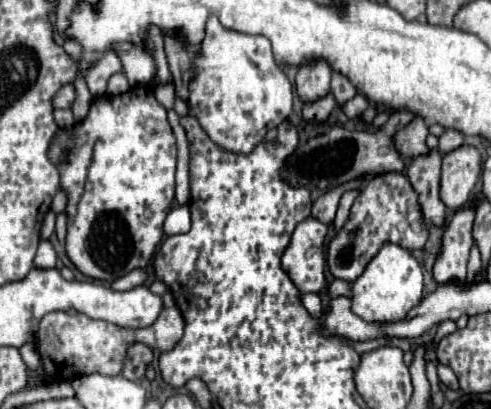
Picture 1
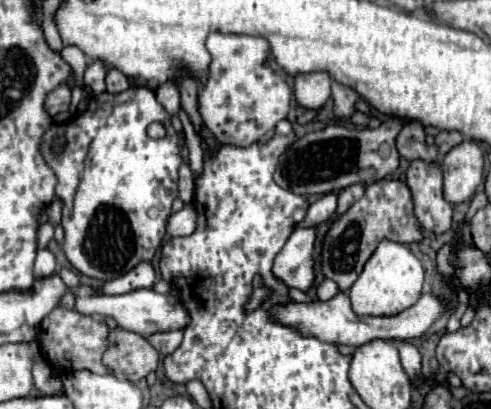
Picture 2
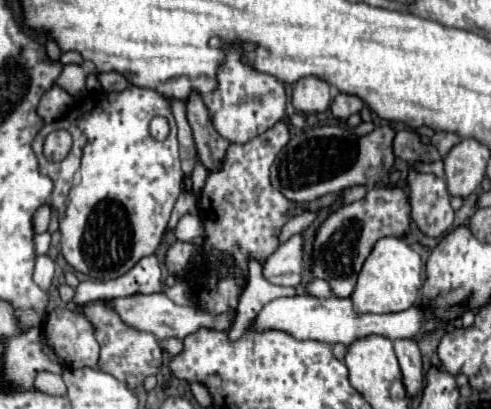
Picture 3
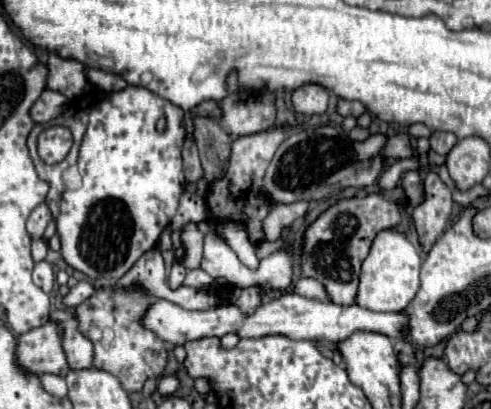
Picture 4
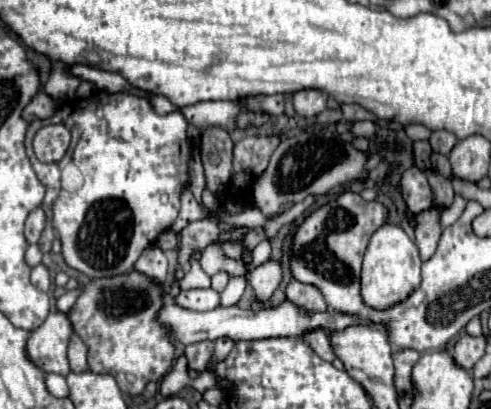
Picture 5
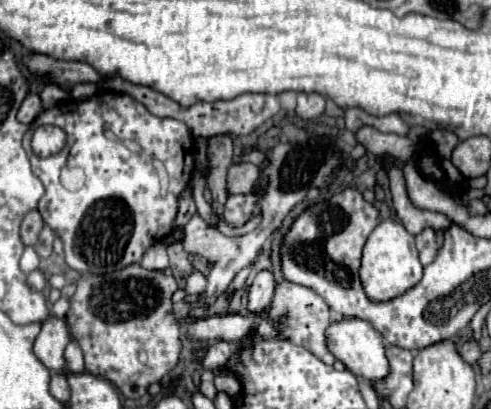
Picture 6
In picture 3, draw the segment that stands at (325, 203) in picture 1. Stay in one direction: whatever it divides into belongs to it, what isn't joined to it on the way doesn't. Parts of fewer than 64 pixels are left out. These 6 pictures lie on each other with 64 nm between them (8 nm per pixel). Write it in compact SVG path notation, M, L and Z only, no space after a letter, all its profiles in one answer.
M304 212L304 214L300 214L300 216L292 218L292 220L288 220L288 222L284 224L284 228L280 230L280 244L284 244L290 236L294 236L294 234L302 232L304 228L308 228L308 226L312 224L314 218L316 218L316 214L312 214L312 212Z

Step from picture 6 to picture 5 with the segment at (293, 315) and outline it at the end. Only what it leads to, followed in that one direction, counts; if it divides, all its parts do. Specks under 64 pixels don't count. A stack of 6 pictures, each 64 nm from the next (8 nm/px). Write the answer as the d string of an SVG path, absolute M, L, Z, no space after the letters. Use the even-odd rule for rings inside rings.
M288 282L286 286L286 300L292 300L294 304L300 304L300 308L312 308L312 312L324 312L326 300L320 294L320 290L312 284L302 284L302 282ZM308 332L308 336L300 336L322 360L326 362L334 362L336 354L332 352L330 340L328 340L328 332Z

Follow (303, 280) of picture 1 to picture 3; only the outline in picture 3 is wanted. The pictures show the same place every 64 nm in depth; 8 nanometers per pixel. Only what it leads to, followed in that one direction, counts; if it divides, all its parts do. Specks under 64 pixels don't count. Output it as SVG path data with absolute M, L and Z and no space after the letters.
M292 236L262 264L262 276L276 286L298 286L302 274L302 236Z

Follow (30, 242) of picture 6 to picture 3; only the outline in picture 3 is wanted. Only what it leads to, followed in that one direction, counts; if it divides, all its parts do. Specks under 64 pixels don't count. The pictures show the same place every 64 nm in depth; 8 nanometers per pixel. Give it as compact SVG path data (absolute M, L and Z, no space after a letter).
M44 204L44 206L40 206L34 212L34 216L32 216L32 228L34 228L36 234L42 234L42 232L48 230L48 224L50 224L50 206Z

